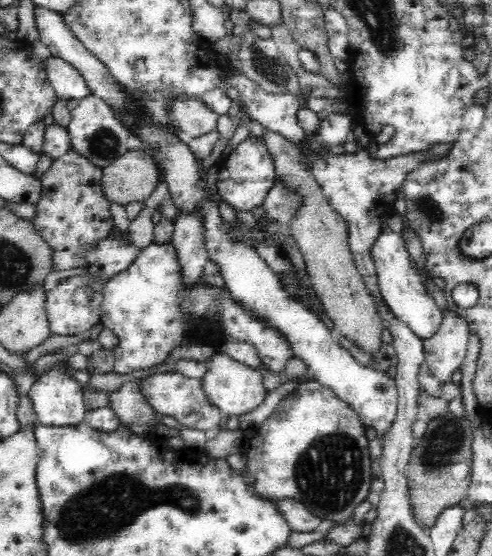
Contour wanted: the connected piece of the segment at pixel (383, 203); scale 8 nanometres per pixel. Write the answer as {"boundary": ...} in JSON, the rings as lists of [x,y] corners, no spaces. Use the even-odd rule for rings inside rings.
{"boundary":[[[434,143],[426,151],[416,151],[408,155],[399,155],[387,160],[373,159],[367,152],[359,150],[355,154],[345,152],[340,155],[326,156],[325,158],[314,156],[311,174],[318,182],[324,197],[332,208],[348,224],[349,251],[357,271],[364,281],[367,291],[371,294],[376,307],[378,304],[386,304],[382,298],[378,286],[378,275],[371,247],[382,233],[382,224],[392,214],[396,213],[394,207],[394,191],[402,185],[406,175],[414,171],[419,165],[435,162],[446,157],[451,150],[450,143]]]}

